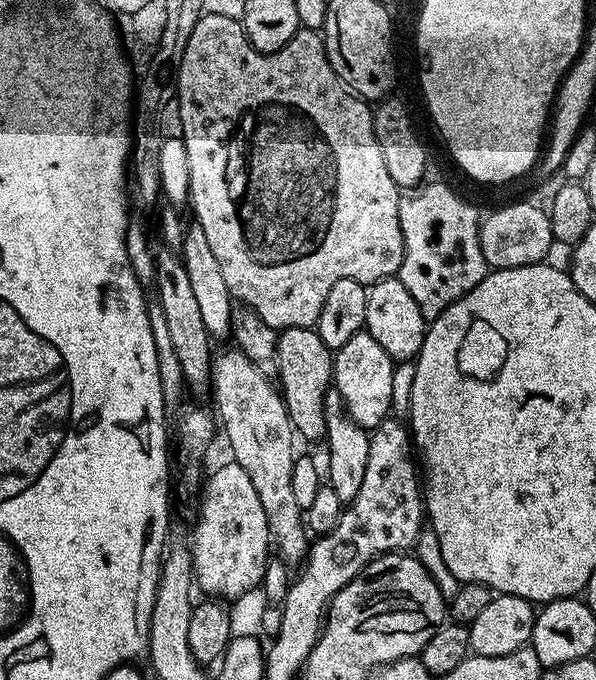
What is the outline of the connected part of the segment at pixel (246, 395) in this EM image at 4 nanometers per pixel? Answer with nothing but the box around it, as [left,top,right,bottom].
[210,350,310,566]

